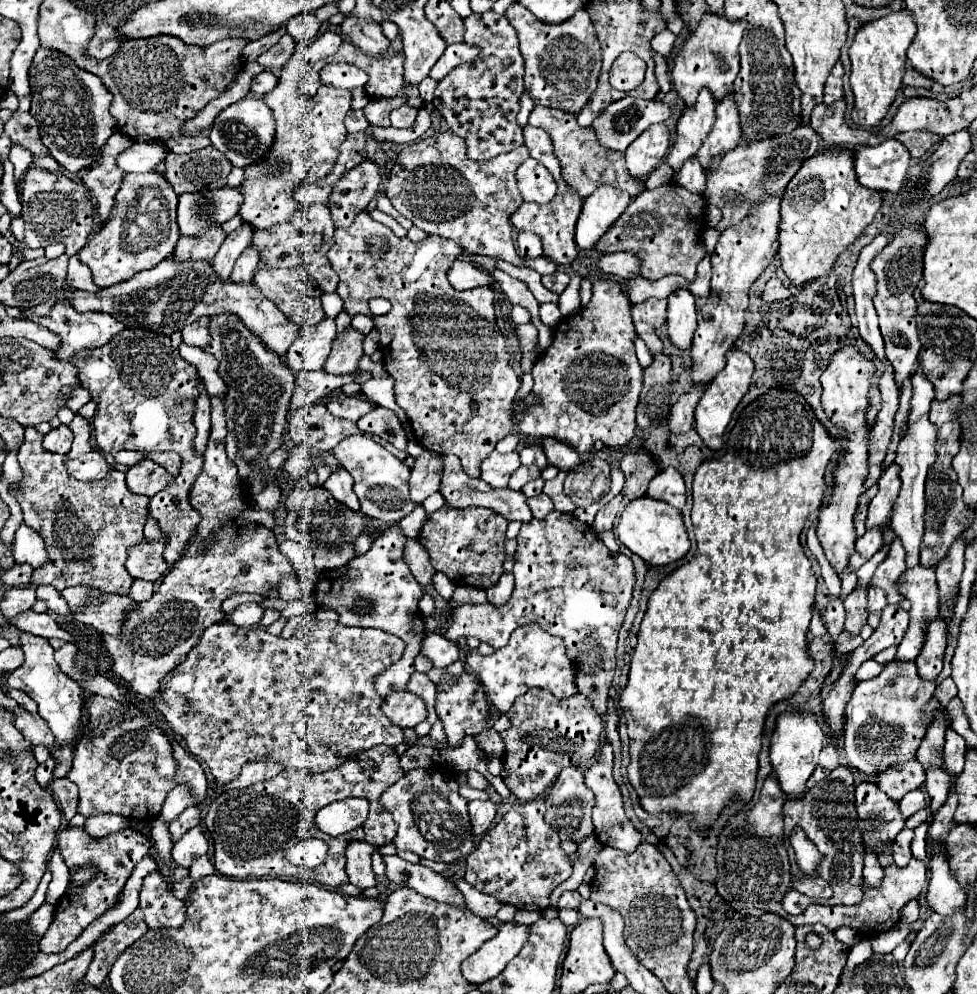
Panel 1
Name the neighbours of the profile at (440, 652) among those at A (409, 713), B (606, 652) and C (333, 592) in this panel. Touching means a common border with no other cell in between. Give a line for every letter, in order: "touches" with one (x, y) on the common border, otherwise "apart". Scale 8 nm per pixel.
A: apart
B: touches (448, 639)
C: touches (422, 641)

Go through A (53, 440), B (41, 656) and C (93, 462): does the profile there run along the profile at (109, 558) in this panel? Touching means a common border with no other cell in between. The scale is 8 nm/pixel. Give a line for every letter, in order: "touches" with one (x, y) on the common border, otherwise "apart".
A: touches (48, 449)
B: apart
C: touches (80, 479)

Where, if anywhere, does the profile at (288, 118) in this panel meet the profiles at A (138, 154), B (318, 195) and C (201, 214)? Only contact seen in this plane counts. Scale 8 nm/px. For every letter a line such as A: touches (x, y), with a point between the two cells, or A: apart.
A: apart
B: touches (299, 187)
C: touches (242, 200)

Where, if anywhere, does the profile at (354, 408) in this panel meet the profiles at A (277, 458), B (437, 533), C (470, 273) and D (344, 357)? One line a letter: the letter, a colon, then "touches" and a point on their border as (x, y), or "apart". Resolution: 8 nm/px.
A: apart
B: apart
C: apart
D: apart

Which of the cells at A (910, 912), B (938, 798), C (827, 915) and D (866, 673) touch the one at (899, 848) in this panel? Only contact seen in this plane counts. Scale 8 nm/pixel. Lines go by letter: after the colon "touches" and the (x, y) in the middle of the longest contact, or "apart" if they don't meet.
A: apart
B: apart
C: touches (904, 865)
D: apart

